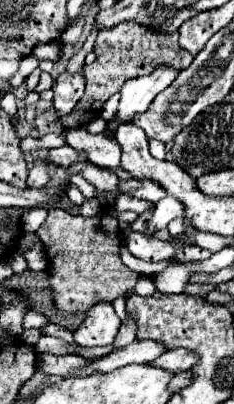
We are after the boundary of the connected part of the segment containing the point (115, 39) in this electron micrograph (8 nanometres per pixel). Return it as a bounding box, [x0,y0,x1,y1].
[61,20,193,128]

